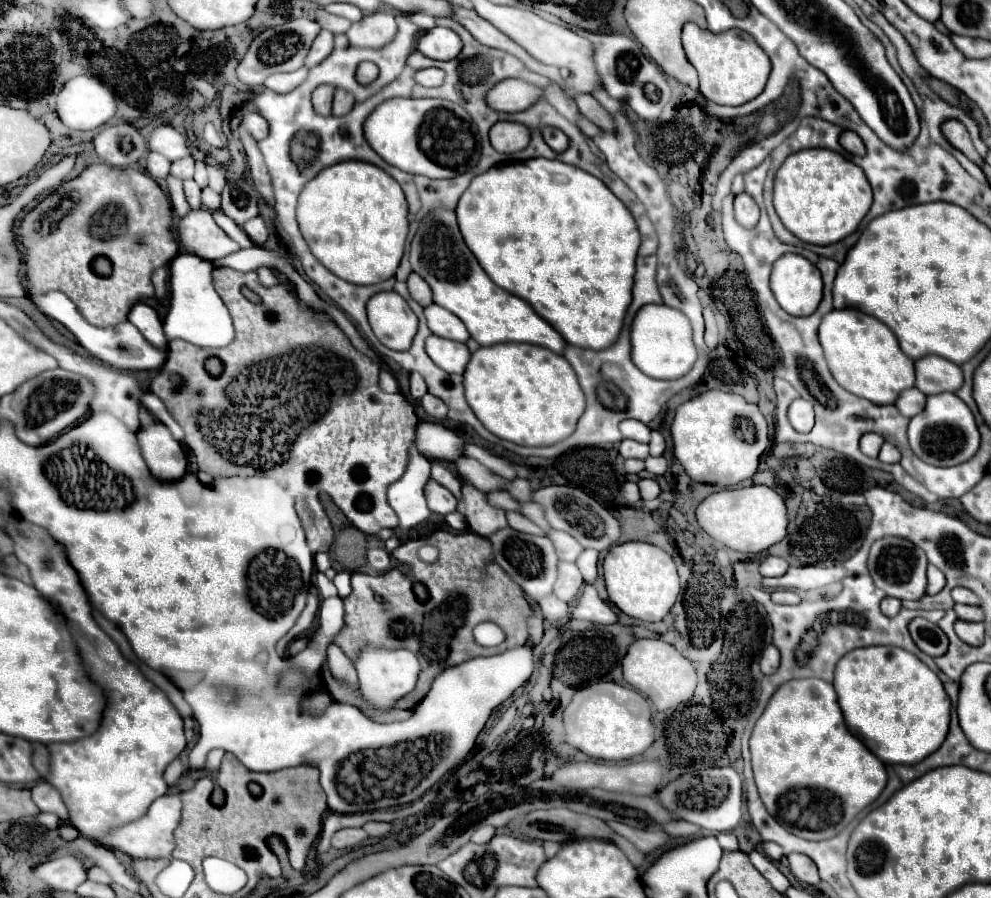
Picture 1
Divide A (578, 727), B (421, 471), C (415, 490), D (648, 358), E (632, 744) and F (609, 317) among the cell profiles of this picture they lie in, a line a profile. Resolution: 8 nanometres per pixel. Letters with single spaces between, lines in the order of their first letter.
A E
B C
D
F

